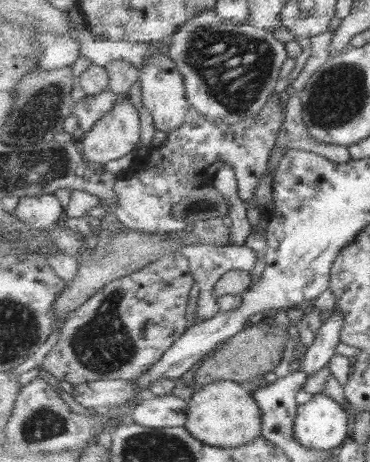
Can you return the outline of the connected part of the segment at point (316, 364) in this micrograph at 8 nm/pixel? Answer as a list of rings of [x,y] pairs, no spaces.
[[[335,307],[333,313],[324,320],[324,324],[318,332],[318,336],[309,346],[306,353],[302,355],[302,366],[300,370],[308,376],[314,376],[325,366],[329,366],[336,354],[336,347],[341,341],[341,332],[345,325],[345,314]]]

